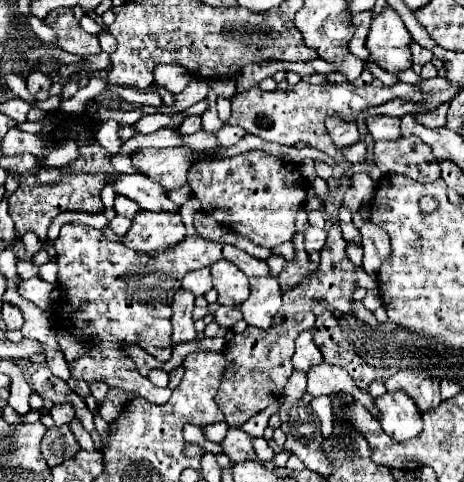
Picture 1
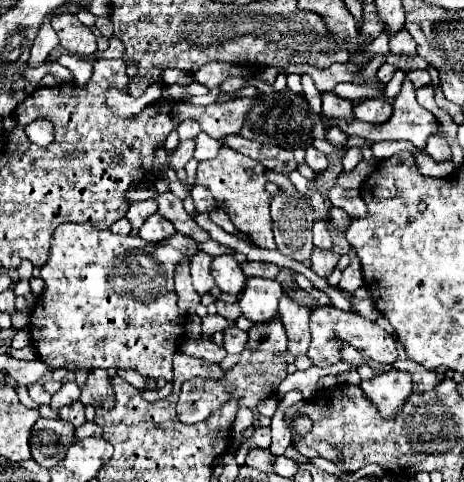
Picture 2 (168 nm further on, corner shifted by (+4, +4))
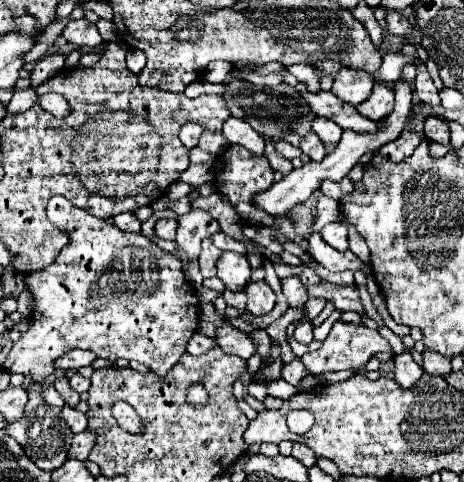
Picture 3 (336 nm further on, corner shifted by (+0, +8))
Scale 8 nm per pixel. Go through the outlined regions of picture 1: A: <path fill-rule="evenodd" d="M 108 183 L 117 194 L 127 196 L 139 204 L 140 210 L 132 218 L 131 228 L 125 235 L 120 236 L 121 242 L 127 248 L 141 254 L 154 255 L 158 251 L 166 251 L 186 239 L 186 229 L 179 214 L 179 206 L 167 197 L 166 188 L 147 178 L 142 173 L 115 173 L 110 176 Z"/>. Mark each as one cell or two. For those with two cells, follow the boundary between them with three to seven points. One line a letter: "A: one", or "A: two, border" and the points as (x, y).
A: two, border (140, 209), (159, 211), (178, 211)

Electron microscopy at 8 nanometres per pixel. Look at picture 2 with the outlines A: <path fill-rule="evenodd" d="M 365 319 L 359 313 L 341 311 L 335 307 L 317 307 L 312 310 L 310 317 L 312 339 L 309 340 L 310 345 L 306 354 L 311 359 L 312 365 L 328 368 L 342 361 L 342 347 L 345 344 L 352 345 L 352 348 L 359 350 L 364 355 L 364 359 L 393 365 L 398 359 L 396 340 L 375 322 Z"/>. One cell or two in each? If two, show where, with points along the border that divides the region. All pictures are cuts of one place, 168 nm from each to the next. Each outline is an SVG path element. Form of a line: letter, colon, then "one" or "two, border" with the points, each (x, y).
A: one

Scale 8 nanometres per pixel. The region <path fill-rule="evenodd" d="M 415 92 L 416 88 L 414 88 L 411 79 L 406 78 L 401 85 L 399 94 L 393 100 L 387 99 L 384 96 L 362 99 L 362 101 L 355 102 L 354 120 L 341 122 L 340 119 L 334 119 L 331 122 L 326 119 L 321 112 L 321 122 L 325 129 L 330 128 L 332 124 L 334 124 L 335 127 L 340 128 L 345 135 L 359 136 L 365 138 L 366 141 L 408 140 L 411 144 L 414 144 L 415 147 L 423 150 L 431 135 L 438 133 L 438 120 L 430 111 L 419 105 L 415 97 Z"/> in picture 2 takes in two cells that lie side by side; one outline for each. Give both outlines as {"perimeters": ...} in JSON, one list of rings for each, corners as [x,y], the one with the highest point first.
{"perimeters":[[[[406,78],[401,85],[399,94],[392,100],[393,112],[390,116],[390,120],[382,122],[381,124],[371,124],[356,119],[350,120],[349,122],[341,122],[340,119],[334,119],[331,122],[323,116],[322,112],[320,113],[321,122],[325,129],[330,128],[332,124],[334,124],[335,127],[340,128],[345,135],[359,136],[365,138],[366,141],[379,142],[380,140],[408,140],[411,144],[414,144],[415,147],[423,150],[425,149],[427,140],[430,139],[431,135],[438,133],[438,120],[430,111],[419,105],[415,97],[415,92],[416,88],[414,88],[411,79]]],[[[384,96],[362,99],[355,102],[355,119],[371,124],[381,124],[390,120],[393,112],[392,100]]]]}

